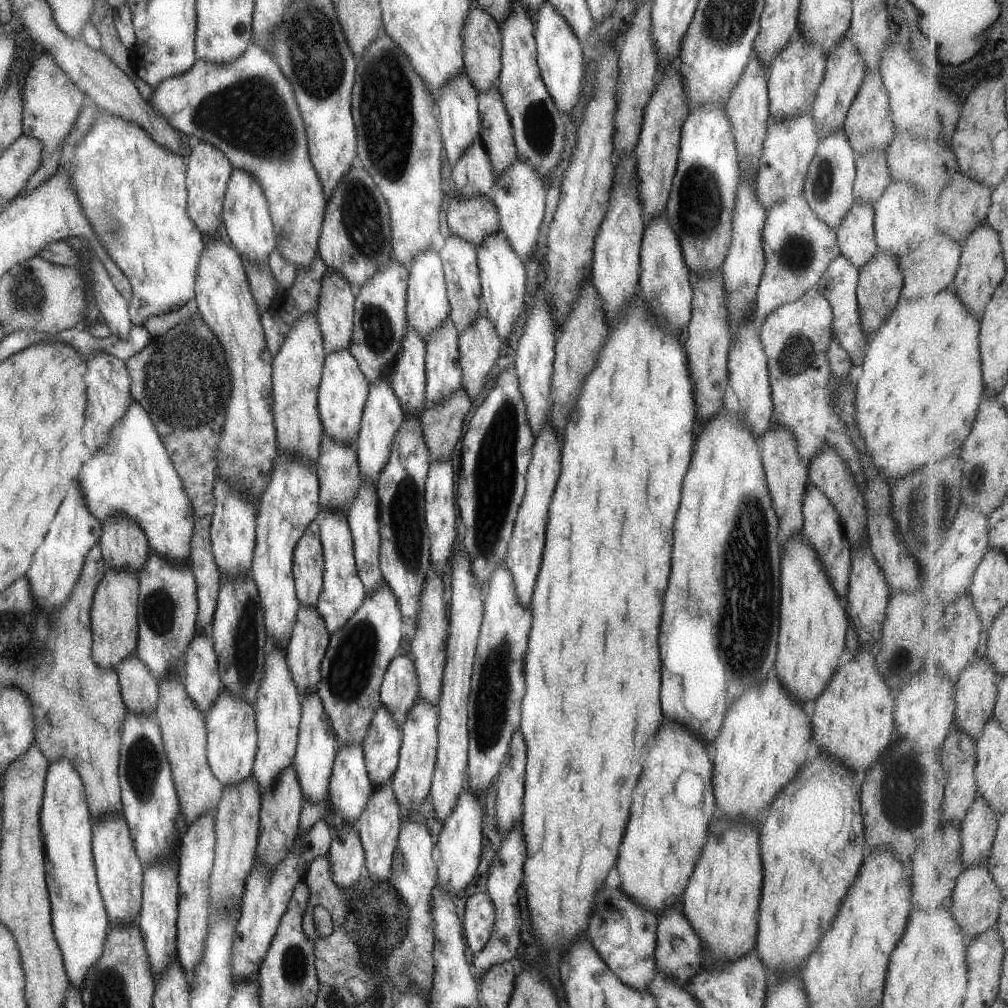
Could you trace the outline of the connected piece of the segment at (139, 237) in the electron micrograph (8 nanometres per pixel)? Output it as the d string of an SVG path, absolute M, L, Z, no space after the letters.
M104 110L96 114L96 122L74 148L70 162L74 192L104 250L130 281L133 296L128 312L136 326L144 327L151 316L174 312L174 307L182 308L196 298L198 262L205 246L202 233L188 216L186 171L187 157L154 142L138 124Z

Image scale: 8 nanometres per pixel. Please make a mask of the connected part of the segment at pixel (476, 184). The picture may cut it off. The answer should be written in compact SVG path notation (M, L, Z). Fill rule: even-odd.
M478 138L462 152L462 158L452 165L453 194L462 198L487 196L495 181L490 156Z

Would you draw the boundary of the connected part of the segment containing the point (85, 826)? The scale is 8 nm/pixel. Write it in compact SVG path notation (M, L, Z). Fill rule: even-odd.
M68 758L48 765L40 824L45 846L45 875L51 902L54 936L62 951L69 986L82 988L84 974L102 956L111 922L102 900L92 852L92 821L82 780Z

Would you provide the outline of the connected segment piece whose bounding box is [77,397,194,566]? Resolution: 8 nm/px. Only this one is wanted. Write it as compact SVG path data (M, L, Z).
M134 397L126 414L118 420L118 426L110 428L106 446L100 446L86 459L77 482L82 486L82 498L86 498L90 514L94 514L100 524L106 522L106 518L122 514L138 522L154 554L162 554L162 558L170 560L174 566L184 562L191 564L194 514L190 500L158 432Z

